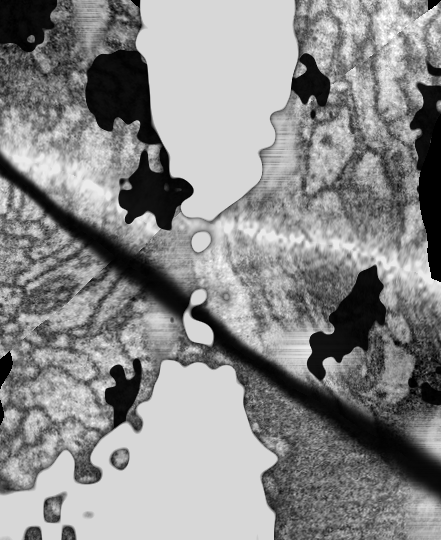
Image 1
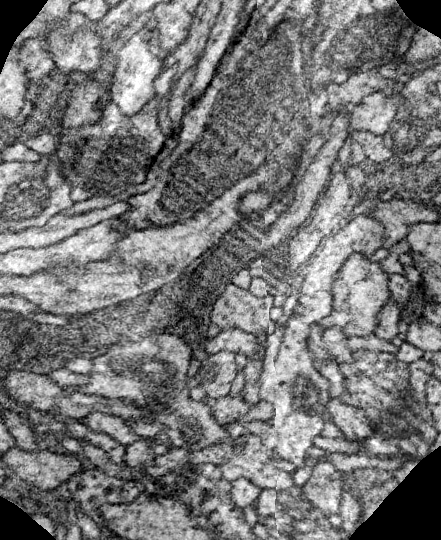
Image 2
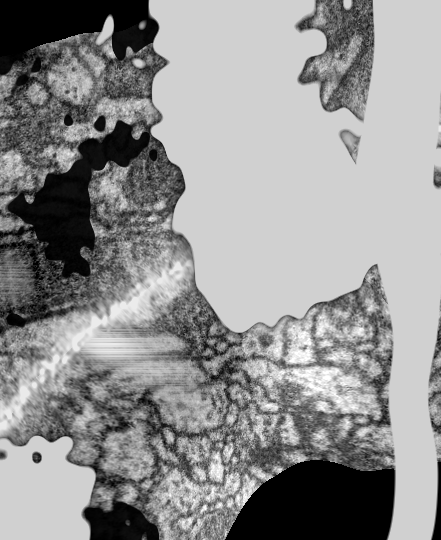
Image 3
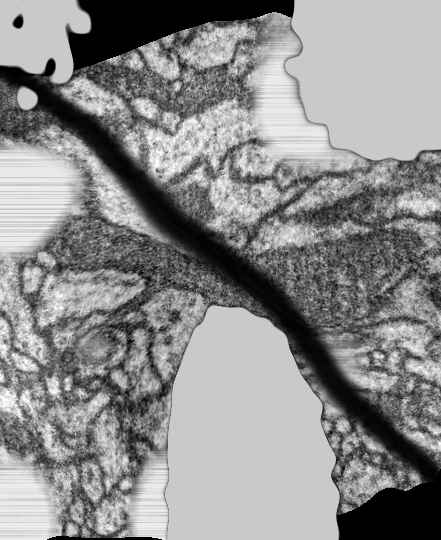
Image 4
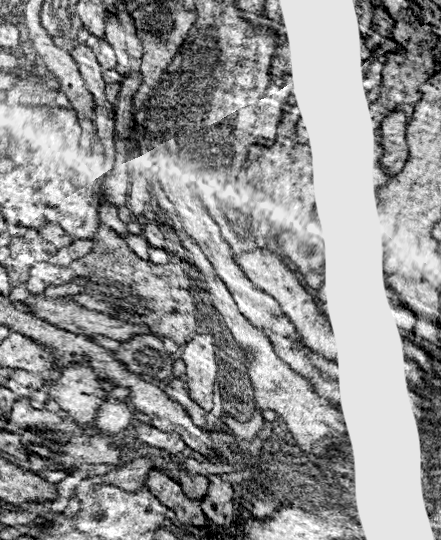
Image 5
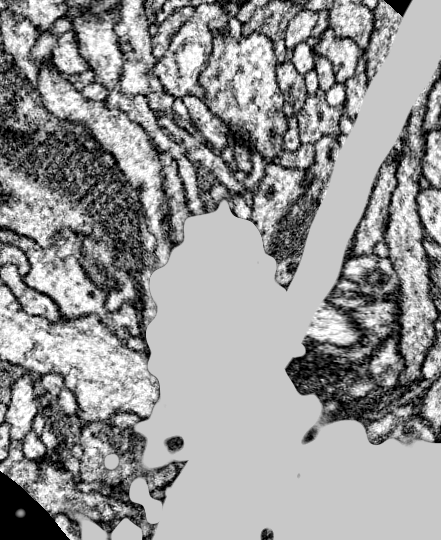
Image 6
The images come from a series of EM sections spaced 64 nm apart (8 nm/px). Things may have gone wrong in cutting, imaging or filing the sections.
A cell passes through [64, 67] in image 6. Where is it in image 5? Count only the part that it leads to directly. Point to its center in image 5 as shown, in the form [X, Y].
[105, 55]

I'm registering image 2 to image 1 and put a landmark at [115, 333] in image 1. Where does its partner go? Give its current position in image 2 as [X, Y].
[236, 383]

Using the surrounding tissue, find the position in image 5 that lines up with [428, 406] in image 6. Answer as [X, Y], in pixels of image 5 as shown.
[192, 472]

